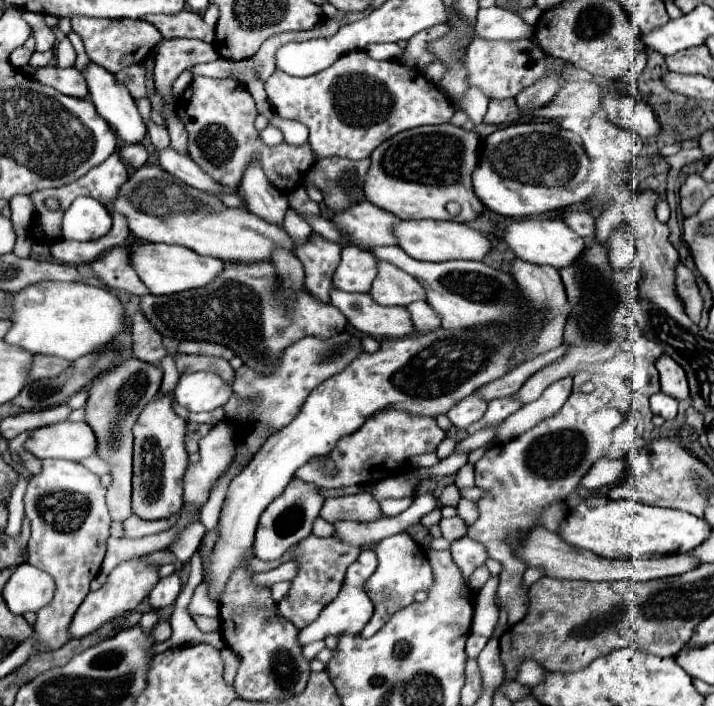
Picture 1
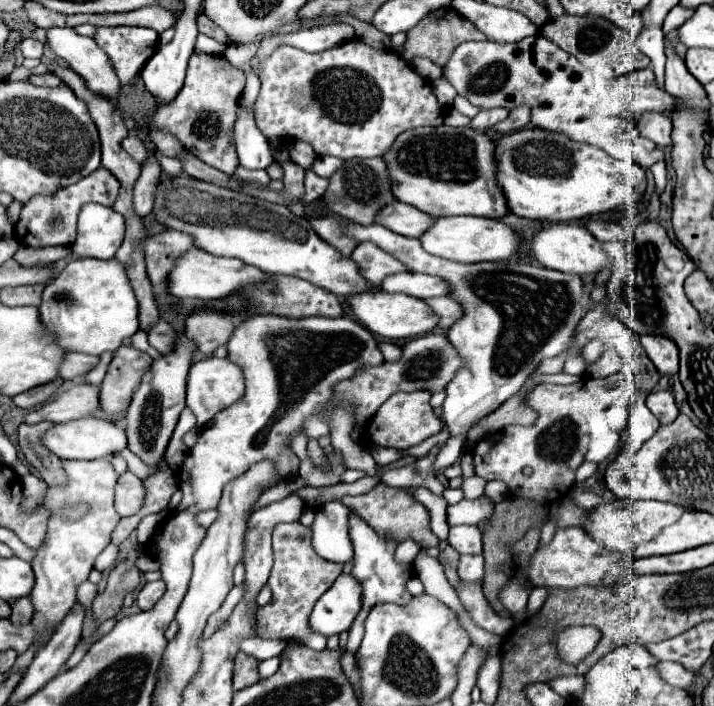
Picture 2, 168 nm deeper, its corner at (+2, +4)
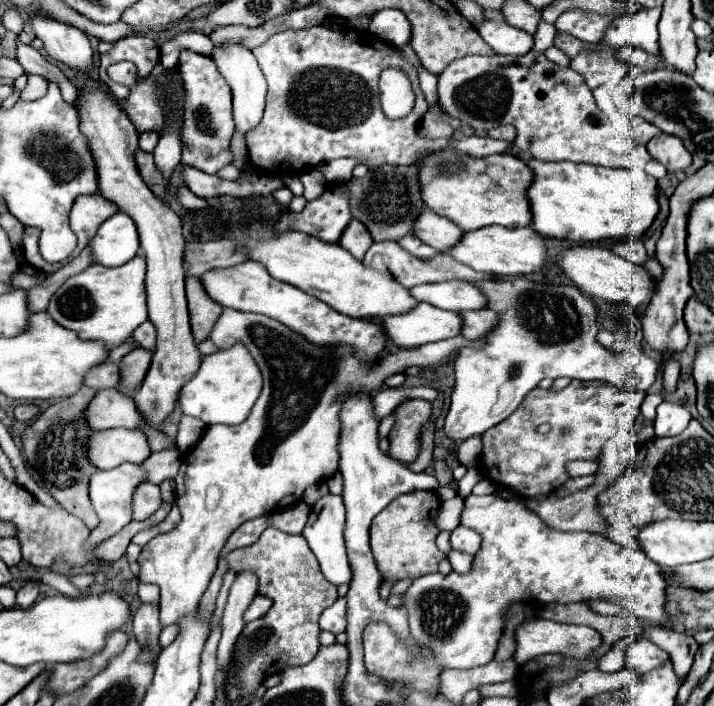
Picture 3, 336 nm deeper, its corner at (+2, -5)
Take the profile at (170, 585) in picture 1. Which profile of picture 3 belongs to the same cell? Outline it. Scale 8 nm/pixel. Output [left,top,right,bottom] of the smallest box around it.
[133,603,161,661]

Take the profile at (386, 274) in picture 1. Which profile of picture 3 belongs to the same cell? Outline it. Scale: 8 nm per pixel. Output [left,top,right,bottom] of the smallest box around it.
[409,281,485,311]

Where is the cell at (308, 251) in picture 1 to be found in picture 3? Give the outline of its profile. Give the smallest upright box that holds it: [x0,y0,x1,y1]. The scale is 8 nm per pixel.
[339,219,373,261]

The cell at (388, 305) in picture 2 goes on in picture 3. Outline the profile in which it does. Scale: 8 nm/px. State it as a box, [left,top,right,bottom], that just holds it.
[381,303,461,349]

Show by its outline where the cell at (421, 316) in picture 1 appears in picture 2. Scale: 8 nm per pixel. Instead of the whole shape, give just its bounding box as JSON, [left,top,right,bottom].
[427,296,463,330]

